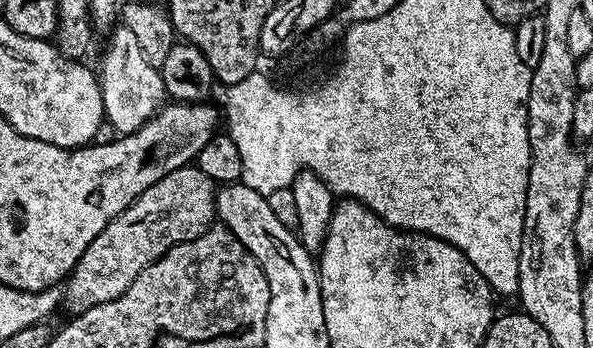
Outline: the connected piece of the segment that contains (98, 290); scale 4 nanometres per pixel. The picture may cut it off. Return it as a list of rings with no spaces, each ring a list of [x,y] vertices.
[[[196,166],[172,170],[160,182],[148,186],[128,210],[124,210],[84,250],[64,284],[64,308],[70,314],[87,312],[92,306],[120,298],[128,286],[152,262],[156,262],[172,246],[194,240],[215,223],[214,197],[216,185],[208,174]]]

